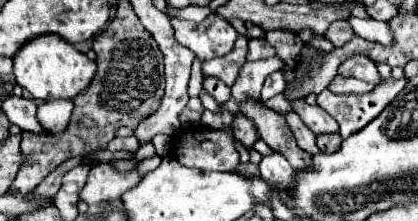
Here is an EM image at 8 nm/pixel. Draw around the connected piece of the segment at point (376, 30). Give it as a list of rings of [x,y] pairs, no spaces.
[[[350,17],[348,23],[352,25],[354,33],[364,37],[364,39],[370,39],[370,41],[378,41],[382,45],[390,45],[392,39],[390,39],[390,29],[386,27],[384,21],[374,21],[374,19],[358,19],[358,17]]]

